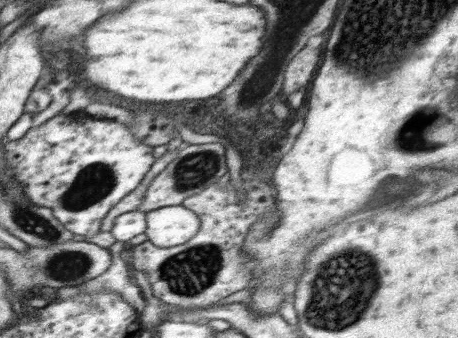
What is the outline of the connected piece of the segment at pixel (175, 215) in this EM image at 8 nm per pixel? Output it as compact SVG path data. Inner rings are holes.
M184 205L163 206L146 213L147 240L158 248L180 246L199 231L200 217Z

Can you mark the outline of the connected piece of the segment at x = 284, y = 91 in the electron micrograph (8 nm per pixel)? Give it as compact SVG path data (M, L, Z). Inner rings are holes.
M306 45L290 60L283 74L283 85L279 96L281 100L286 102L292 92L305 88L306 84L312 80L314 70L319 67L320 54L322 50L318 48L312 50Z

